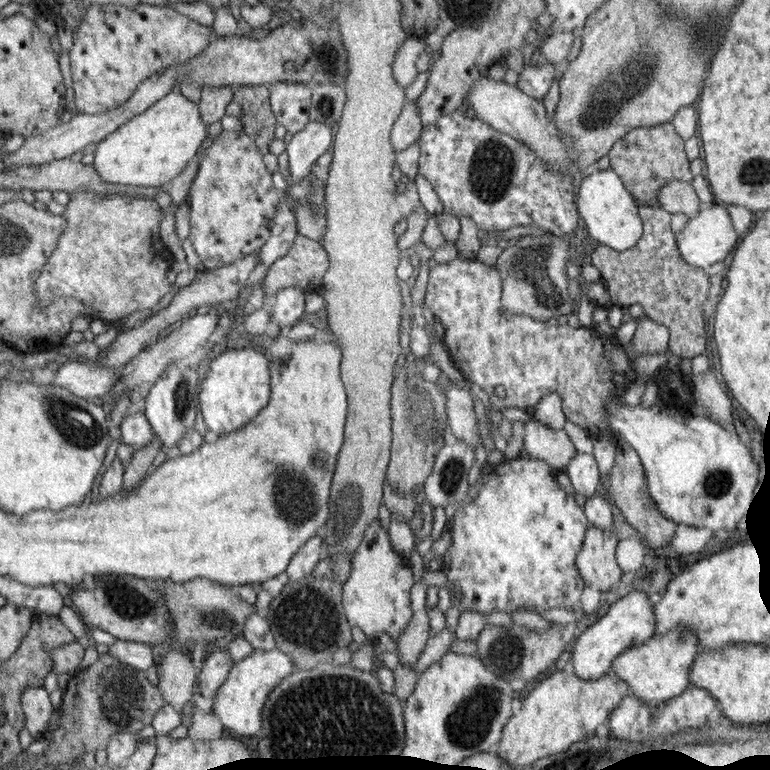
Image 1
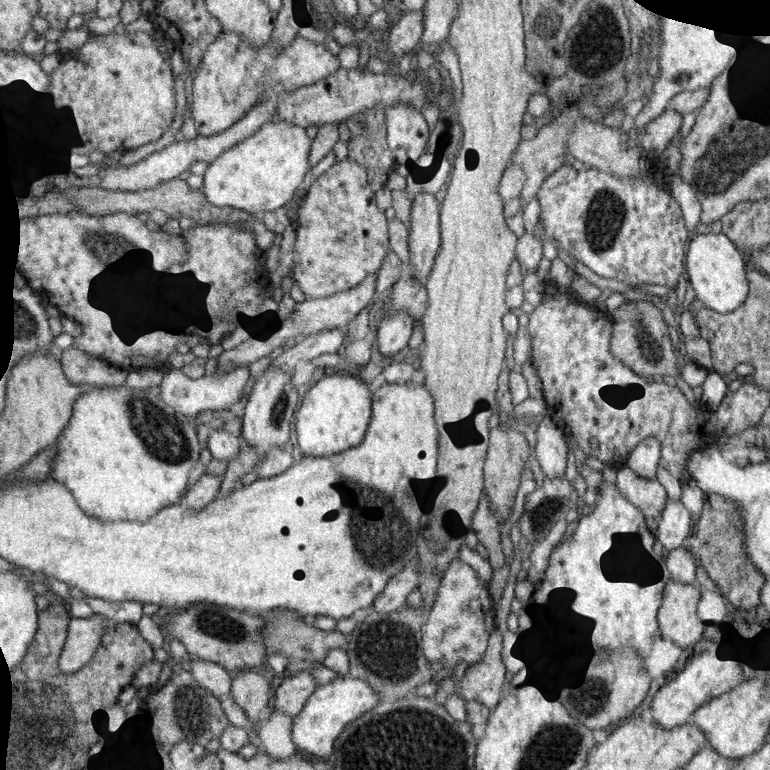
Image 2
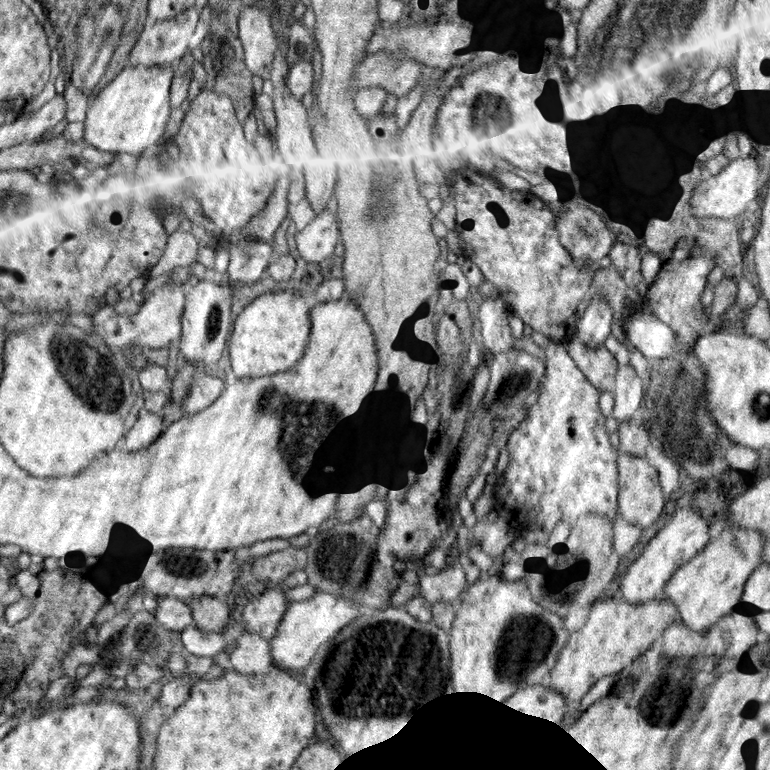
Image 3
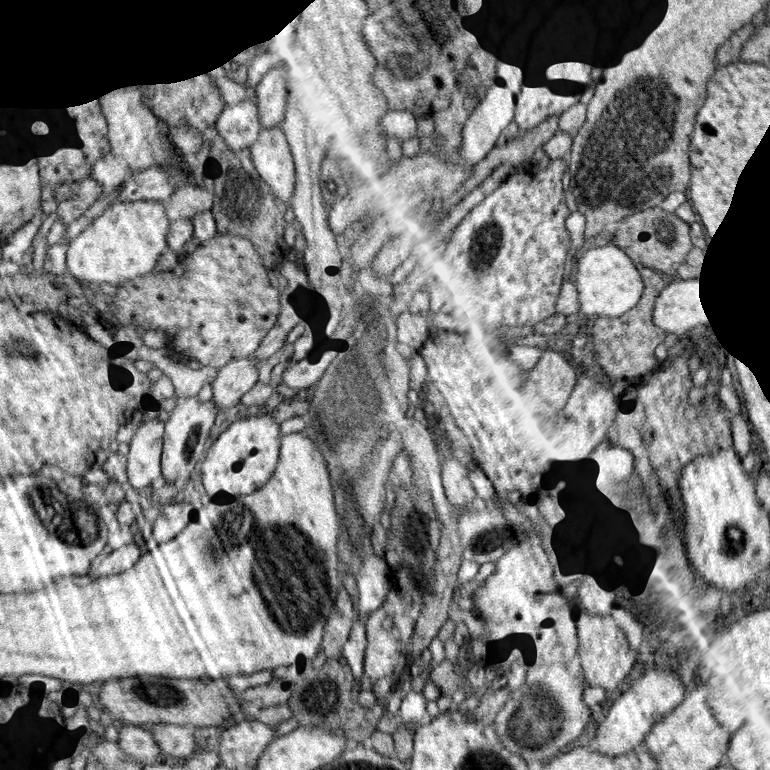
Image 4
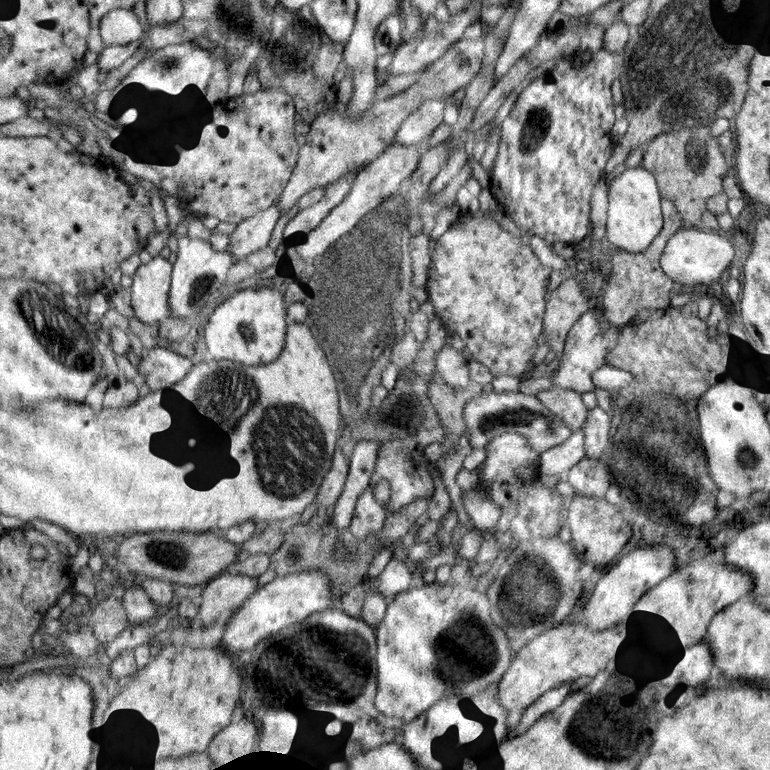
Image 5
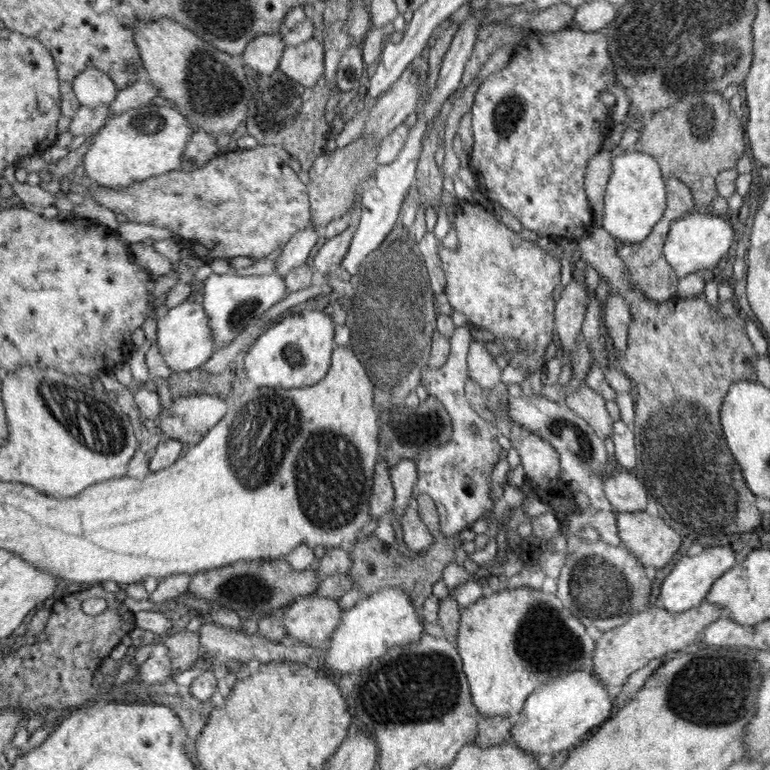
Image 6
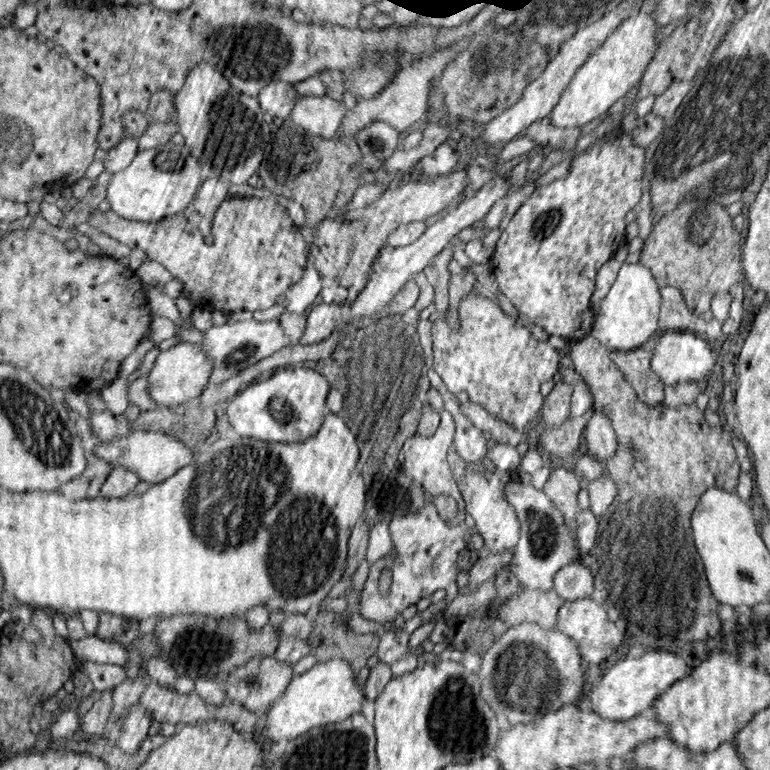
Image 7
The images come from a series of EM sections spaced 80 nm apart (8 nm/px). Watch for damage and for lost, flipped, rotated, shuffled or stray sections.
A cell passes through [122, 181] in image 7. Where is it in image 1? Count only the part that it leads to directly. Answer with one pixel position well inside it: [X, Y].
[151, 149]

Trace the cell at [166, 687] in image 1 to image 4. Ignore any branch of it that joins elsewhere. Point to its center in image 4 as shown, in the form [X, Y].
[177, 741]

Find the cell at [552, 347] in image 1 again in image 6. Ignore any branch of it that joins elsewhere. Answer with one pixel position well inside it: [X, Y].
[496, 281]

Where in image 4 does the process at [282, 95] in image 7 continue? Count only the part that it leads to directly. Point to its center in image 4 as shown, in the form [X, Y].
[238, 126]

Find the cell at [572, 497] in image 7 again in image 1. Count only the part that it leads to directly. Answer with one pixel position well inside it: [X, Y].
[552, 447]

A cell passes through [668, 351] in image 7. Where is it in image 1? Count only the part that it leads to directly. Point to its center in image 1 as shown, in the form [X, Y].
[708, 238]

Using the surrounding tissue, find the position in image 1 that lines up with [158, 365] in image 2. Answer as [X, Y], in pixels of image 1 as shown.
[57, 348]

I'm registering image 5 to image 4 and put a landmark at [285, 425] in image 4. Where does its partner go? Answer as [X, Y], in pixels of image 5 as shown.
[290, 306]

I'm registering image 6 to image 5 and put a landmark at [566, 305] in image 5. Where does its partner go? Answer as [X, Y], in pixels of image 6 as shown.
[577, 302]

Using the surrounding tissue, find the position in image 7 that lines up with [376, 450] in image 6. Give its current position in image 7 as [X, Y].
[356, 520]

